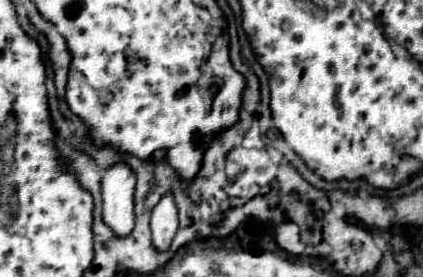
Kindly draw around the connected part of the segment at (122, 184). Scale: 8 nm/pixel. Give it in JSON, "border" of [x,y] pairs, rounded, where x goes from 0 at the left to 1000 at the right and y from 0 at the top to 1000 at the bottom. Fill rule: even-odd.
{"border":[[[274,585],[246,614],[241,780],[279,852],[303,852],[317,823],[317,686],[322,628],[298,585]]]}

